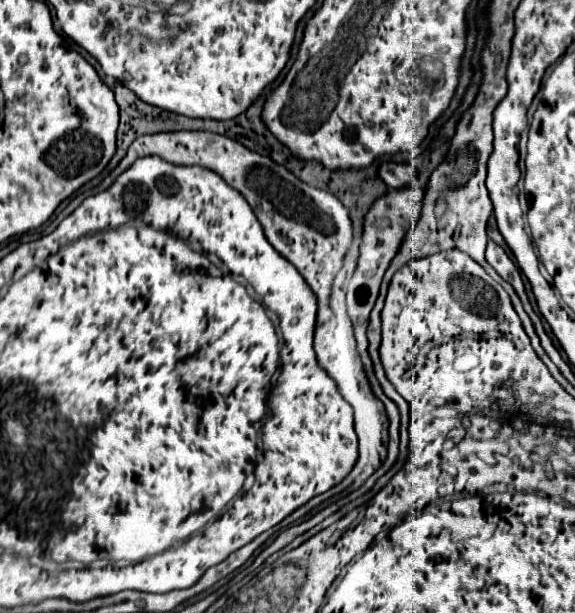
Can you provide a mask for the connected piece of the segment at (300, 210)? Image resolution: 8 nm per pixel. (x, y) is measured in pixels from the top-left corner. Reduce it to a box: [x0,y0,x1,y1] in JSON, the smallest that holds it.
[102,131,352,357]

